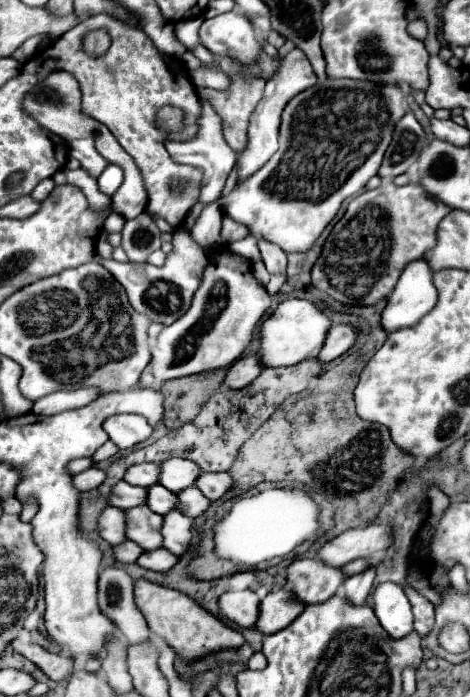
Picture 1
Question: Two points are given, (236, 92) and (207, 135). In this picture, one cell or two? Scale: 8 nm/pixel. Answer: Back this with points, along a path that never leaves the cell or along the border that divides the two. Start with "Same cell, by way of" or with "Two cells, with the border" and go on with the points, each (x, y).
Two cells, with the border (201, 99), (208, 101), (209, 105), (220, 116), (224, 140), (229, 149), (232, 149), (233, 153), (236, 153), (238, 156)

